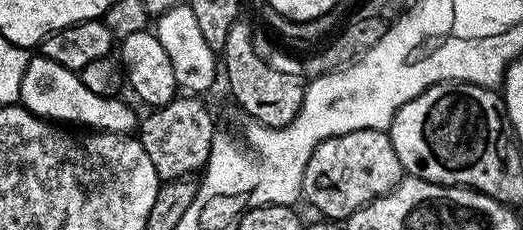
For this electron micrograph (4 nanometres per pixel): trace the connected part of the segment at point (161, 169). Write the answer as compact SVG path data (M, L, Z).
M195 94L176 95L168 104L148 111L148 116L138 121L137 138L153 161L160 181L181 180L207 166L217 125L210 110L199 100L202 99Z

